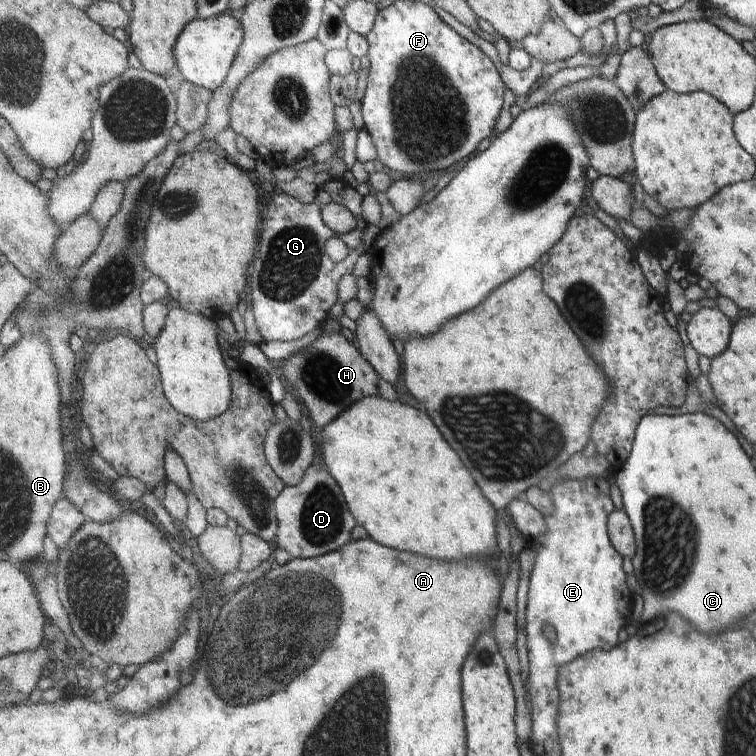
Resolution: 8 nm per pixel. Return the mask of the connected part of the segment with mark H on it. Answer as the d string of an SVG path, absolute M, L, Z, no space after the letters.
M341 332L323 333L310 346L280 363L278 370L297 391L297 398L304 402L312 424L321 428L330 425L361 398L379 394L378 371Z

